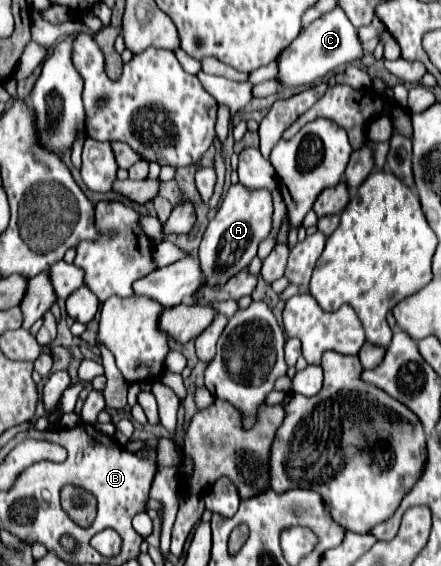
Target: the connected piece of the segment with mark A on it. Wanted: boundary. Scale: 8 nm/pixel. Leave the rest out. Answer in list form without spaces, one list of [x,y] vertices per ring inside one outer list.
[[[240,182],[228,188],[222,206],[218,208],[216,216],[210,220],[204,232],[200,252],[198,252],[200,264],[206,274],[206,284],[210,286],[224,284],[224,280],[238,274],[250,264],[250,260],[256,256],[258,244],[266,240],[272,232],[272,214],[274,214],[274,206],[272,206],[270,190],[266,188],[250,190]]]

